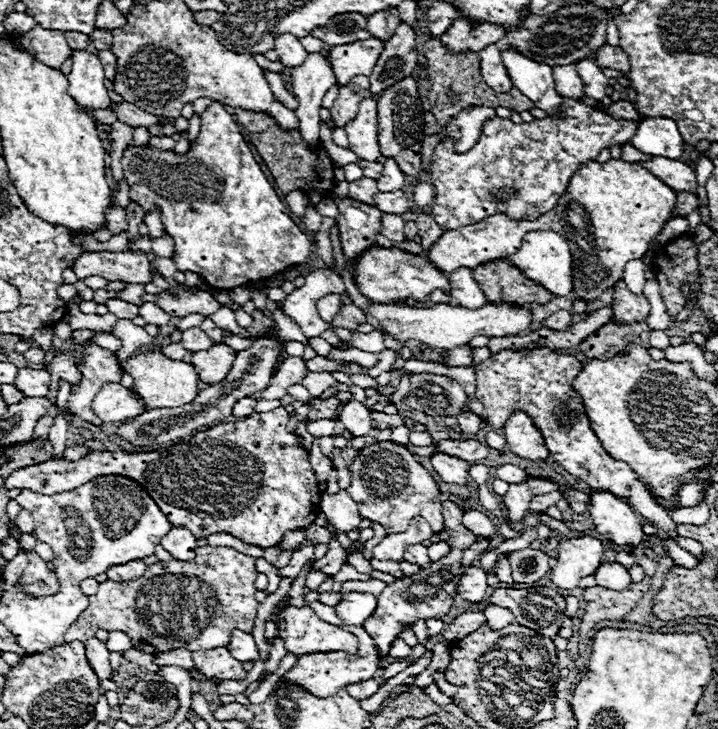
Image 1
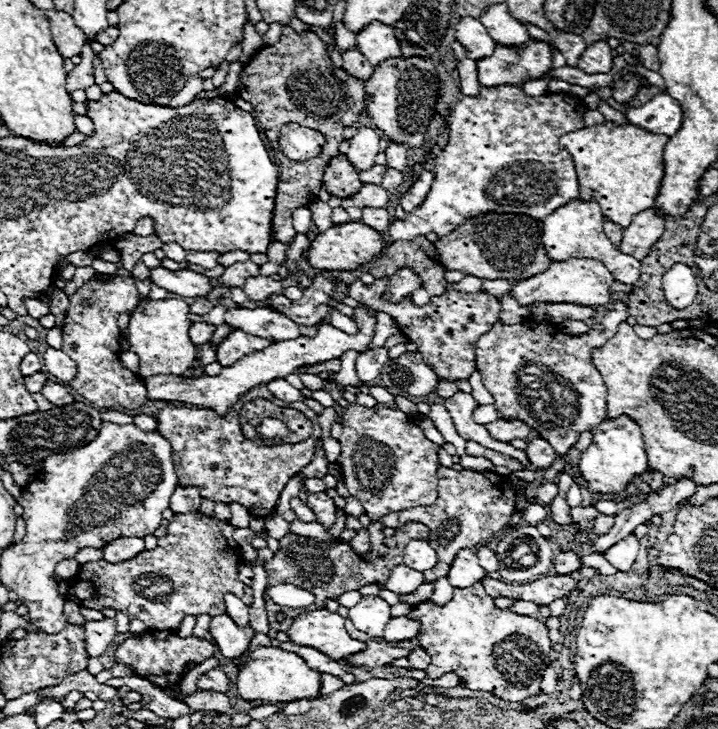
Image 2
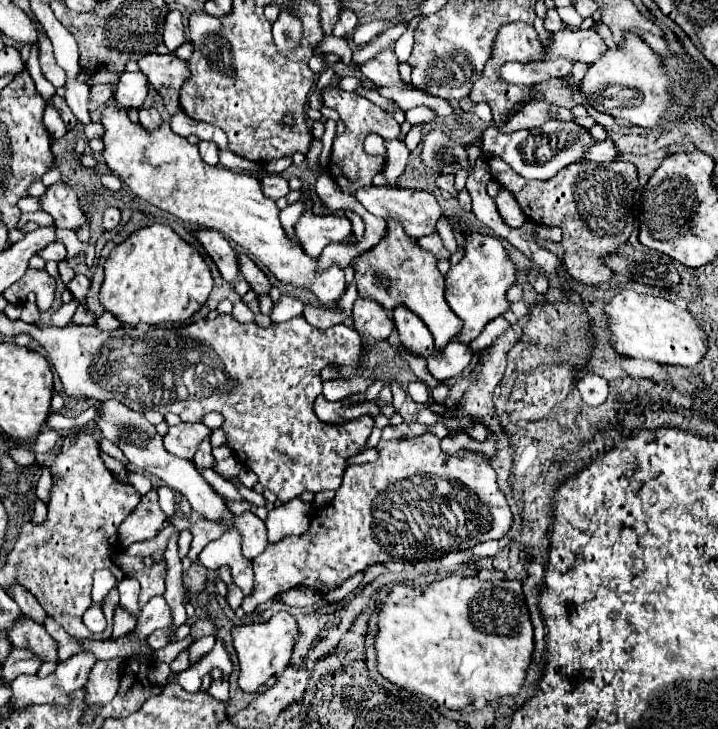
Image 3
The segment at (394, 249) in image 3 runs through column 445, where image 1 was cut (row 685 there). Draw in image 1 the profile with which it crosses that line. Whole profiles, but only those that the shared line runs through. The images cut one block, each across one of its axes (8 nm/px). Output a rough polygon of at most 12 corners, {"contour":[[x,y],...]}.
{"contour":[[360,628],[356,654],[300,656],[280,678],[318,698],[370,680],[382,658]]}

